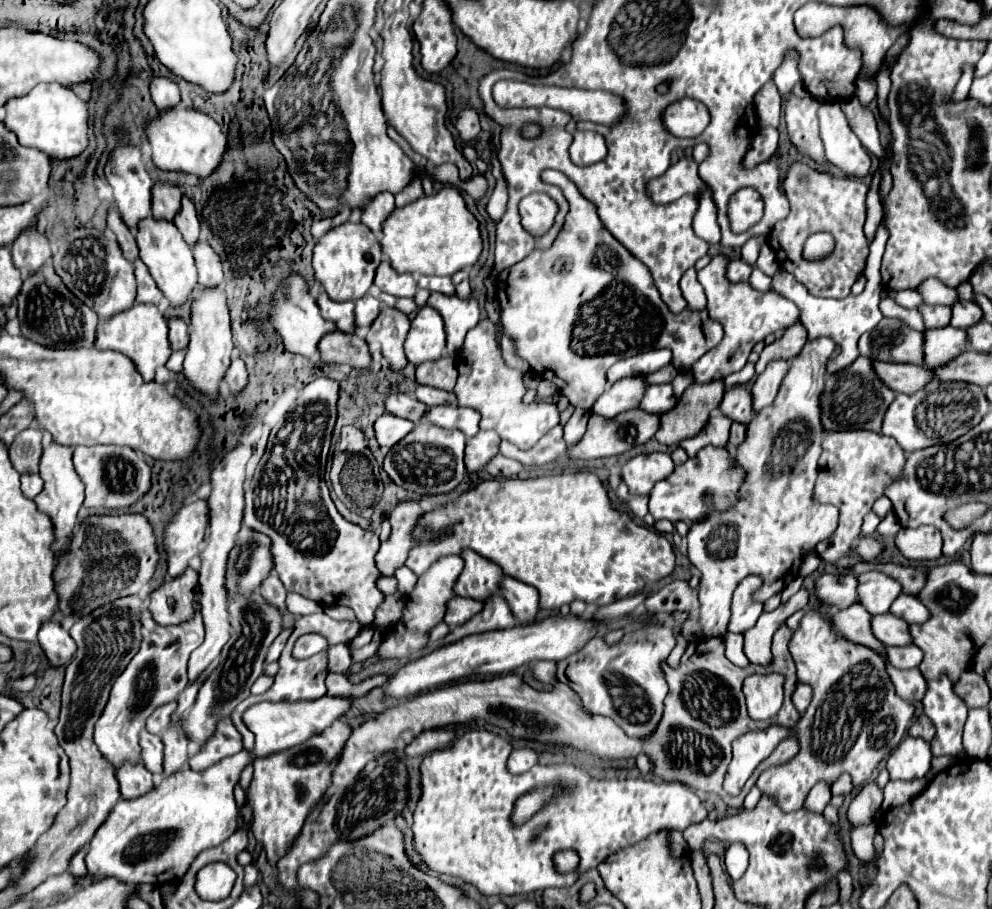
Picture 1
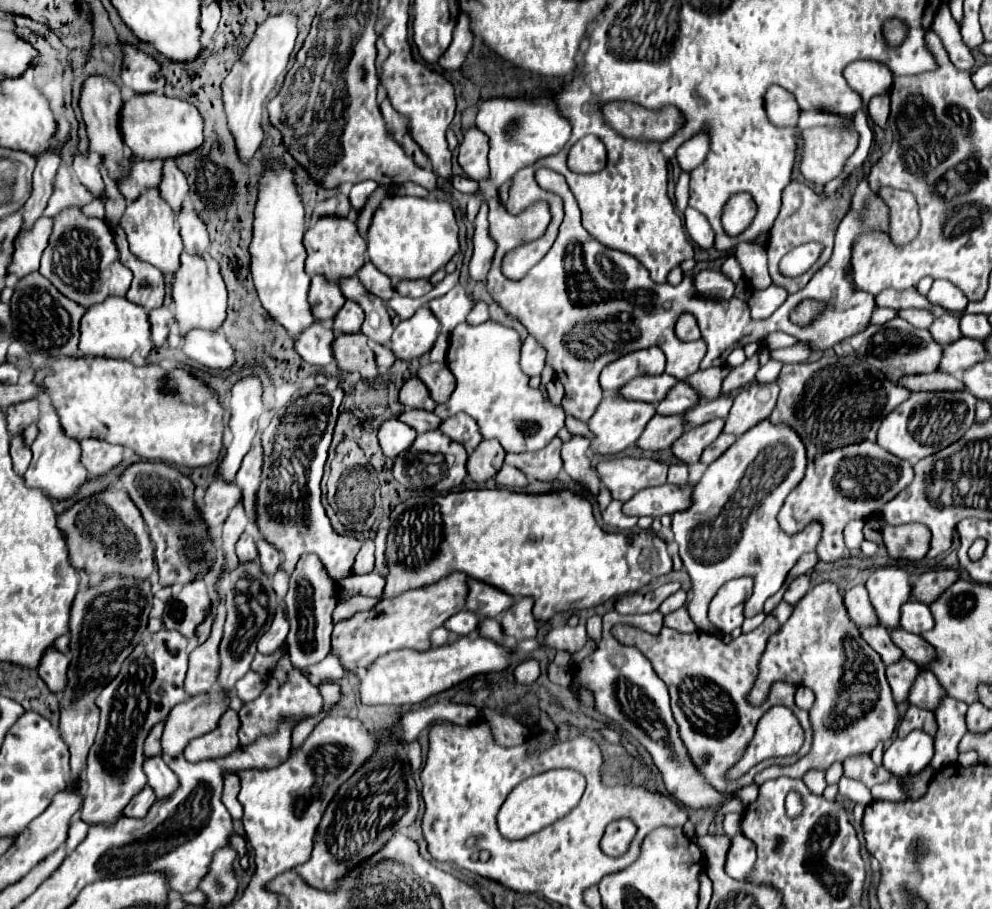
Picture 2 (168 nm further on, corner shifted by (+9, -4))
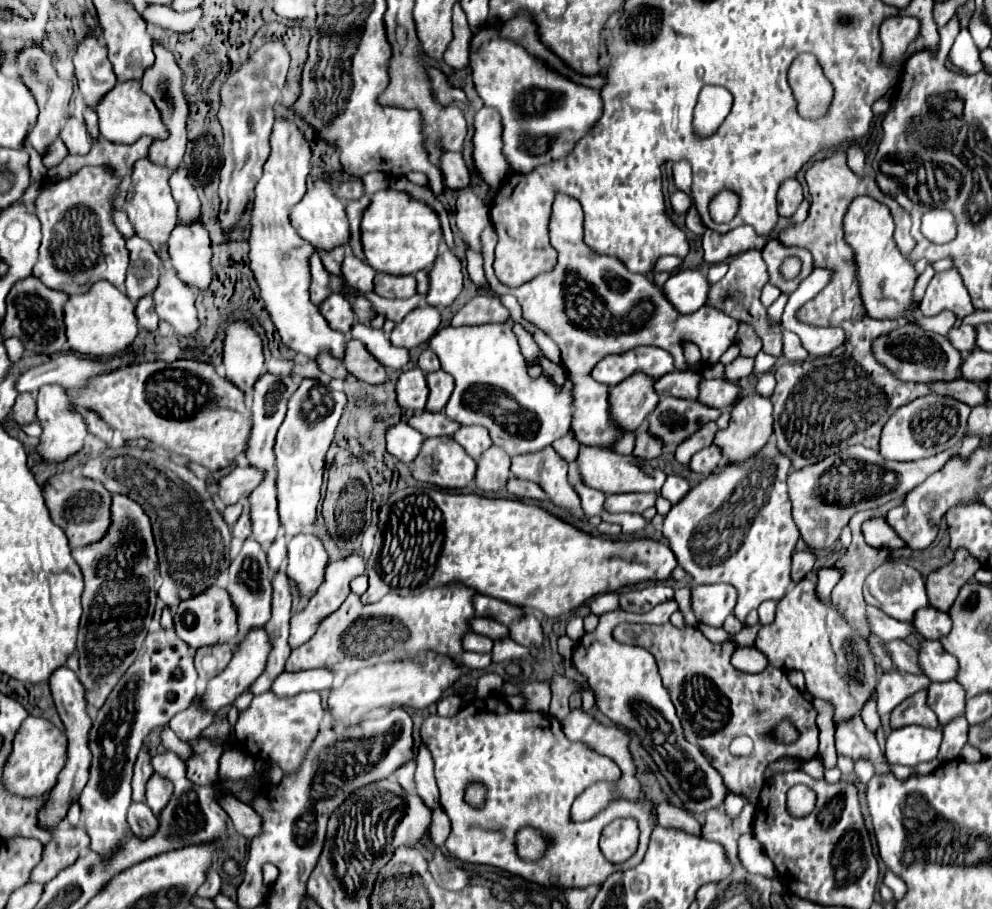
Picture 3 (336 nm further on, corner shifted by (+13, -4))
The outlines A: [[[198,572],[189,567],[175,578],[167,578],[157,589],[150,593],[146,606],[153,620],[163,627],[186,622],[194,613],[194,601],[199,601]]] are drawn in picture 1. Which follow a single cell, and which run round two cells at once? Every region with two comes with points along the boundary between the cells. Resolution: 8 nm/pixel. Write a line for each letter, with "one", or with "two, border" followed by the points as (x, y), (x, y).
A: one

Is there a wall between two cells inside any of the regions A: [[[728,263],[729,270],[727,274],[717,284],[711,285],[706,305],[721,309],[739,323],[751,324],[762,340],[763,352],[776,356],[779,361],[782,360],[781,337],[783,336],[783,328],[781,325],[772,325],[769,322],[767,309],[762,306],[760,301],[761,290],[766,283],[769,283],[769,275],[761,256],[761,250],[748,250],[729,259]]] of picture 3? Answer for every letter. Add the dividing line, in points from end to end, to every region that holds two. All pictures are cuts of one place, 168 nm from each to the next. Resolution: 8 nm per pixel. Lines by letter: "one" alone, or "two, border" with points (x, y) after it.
A: one

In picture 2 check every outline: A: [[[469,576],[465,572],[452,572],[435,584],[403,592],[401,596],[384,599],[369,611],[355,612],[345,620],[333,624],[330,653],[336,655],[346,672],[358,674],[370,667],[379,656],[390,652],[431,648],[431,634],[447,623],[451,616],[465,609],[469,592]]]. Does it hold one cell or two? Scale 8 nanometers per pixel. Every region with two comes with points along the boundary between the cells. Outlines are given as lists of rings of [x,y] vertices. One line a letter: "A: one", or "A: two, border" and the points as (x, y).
A: one

